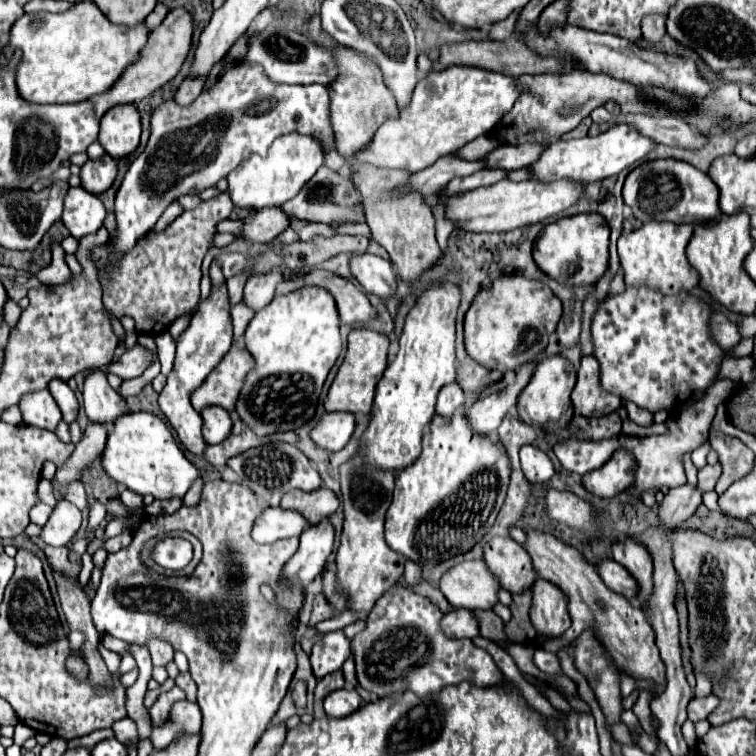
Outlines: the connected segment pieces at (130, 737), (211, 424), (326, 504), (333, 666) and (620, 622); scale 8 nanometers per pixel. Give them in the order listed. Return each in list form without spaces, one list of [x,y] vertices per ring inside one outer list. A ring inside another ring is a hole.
[[[128,717],[116,721],[112,725],[114,733],[116,733],[116,739],[120,739],[122,743],[136,743],[138,741],[138,731],[136,731],[136,723]]]
[[[208,407],[202,411],[202,419],[204,419],[204,427],[202,427],[202,433],[204,433],[204,439],[214,445],[214,443],[220,443],[224,441],[230,431],[232,431],[232,421],[230,421],[230,413],[222,407]]]
[[[320,487],[310,493],[304,493],[300,489],[292,489],[282,497],[280,505],[284,509],[296,509],[296,511],[304,513],[310,523],[320,523],[338,509],[340,501],[330,489]]]
[[[314,631],[314,635],[318,635],[318,643],[312,649],[310,655],[310,663],[312,669],[316,673],[318,679],[322,679],[324,675],[336,671],[342,667],[342,663],[348,659],[350,655],[350,641],[344,635],[344,631],[330,631],[330,633],[320,633]]]
[[[532,529],[526,533],[524,547],[532,559],[532,565],[538,573],[538,577],[558,585],[568,595],[568,609],[570,609],[570,617],[572,617],[572,625],[566,633],[560,638],[548,639],[539,646],[556,653],[559,649],[566,647],[574,637],[578,637],[582,633],[582,629],[590,627],[596,633],[596,637],[604,643],[608,655],[616,661],[616,665],[622,669],[622,673],[626,673],[628,677],[634,677],[634,679],[652,681],[654,683],[652,695],[654,697],[662,695],[662,691],[666,689],[666,667],[664,667],[664,661],[660,659],[660,653],[656,647],[656,637],[654,637],[652,627],[650,627],[646,615],[642,613],[642,609],[634,609],[626,597],[620,597],[614,591],[610,591],[604,585],[602,577],[596,573],[596,567],[592,563],[588,563],[578,549],[566,545],[564,541],[556,539],[554,535]]]

